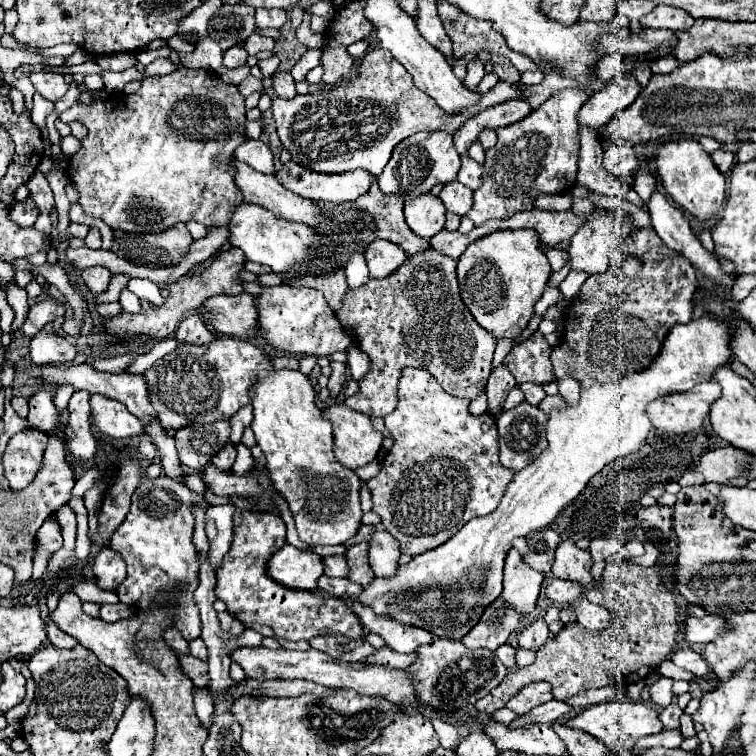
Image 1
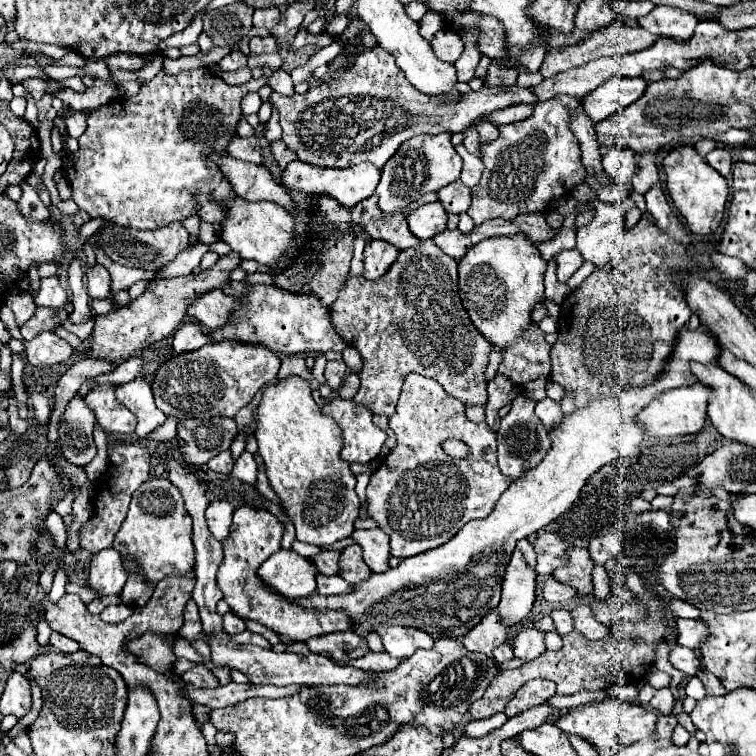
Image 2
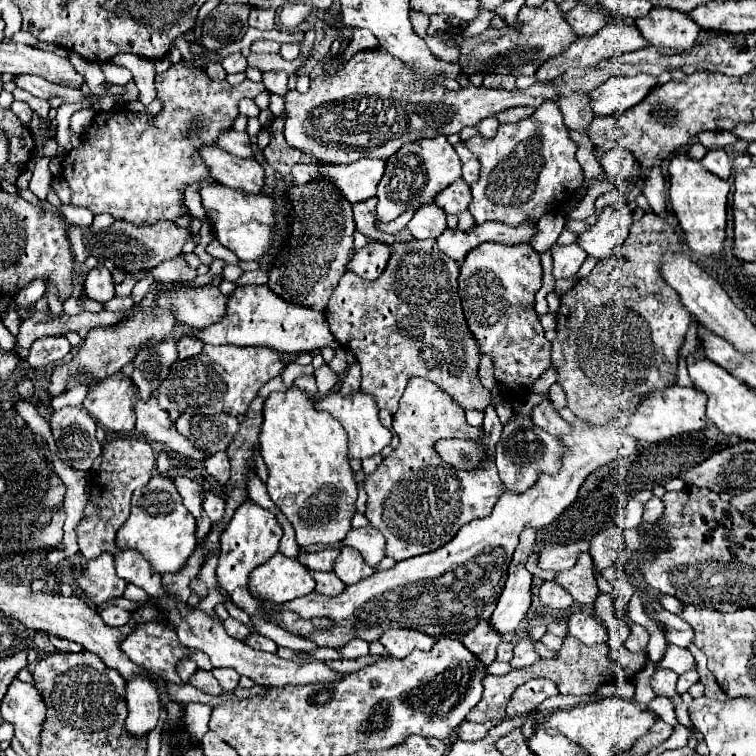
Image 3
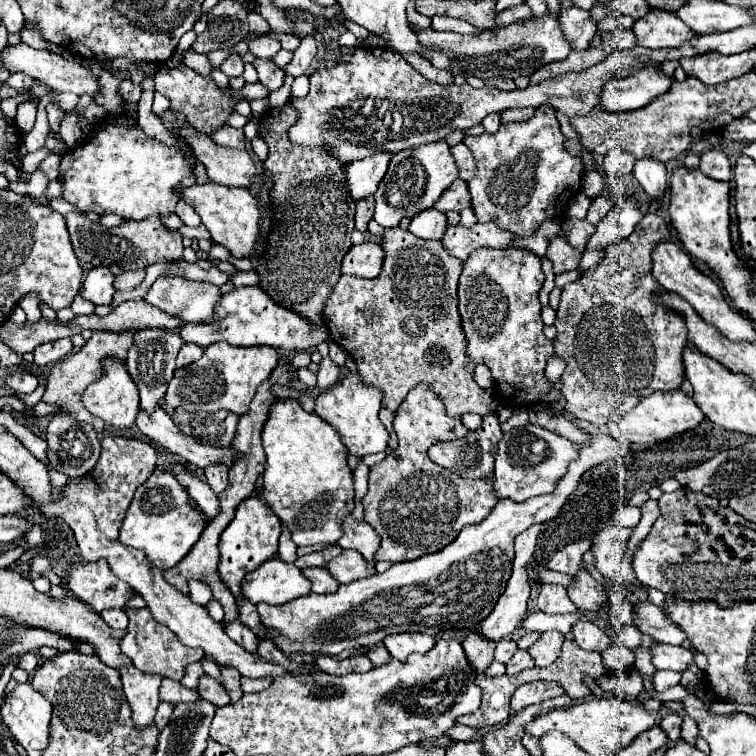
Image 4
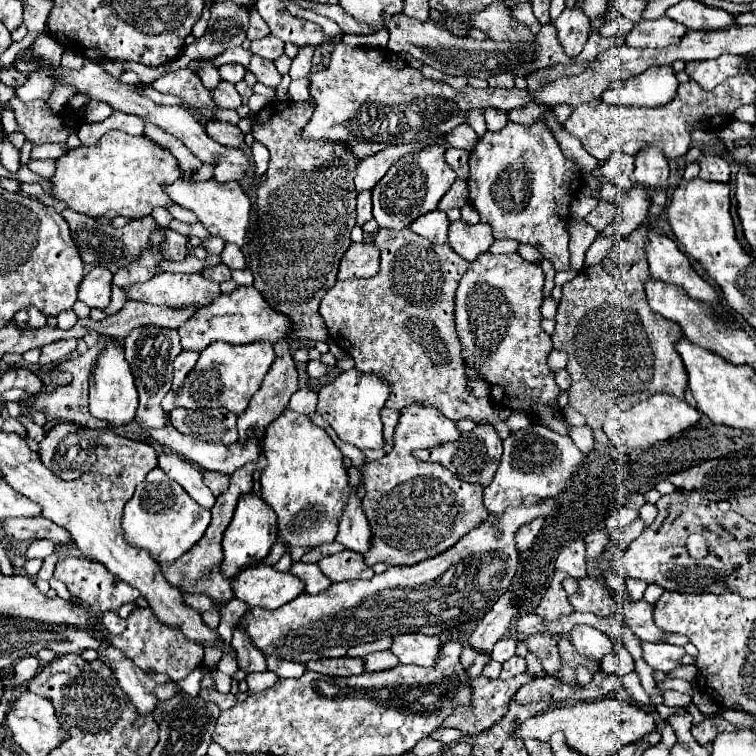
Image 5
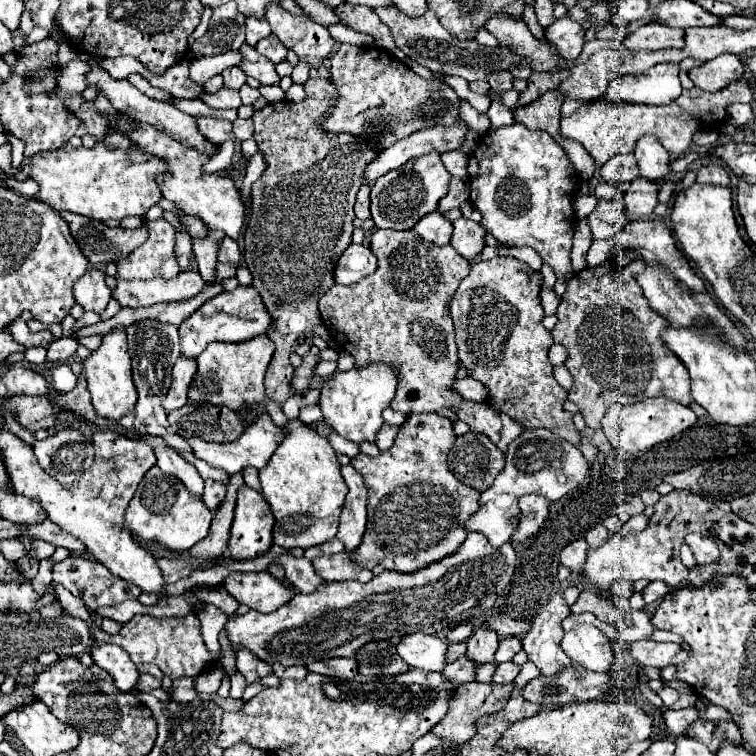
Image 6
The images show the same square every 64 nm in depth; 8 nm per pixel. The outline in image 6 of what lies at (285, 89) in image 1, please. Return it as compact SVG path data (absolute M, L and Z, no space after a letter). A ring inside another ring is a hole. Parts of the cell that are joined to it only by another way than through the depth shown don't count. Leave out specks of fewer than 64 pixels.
M244 44L240 48L240 52L242 52L242 60L238 62L238 68L242 68L246 76L252 76L252 78L260 80L262 84L278 84L280 82L280 76L276 74L274 64L268 58L260 56L252 46Z

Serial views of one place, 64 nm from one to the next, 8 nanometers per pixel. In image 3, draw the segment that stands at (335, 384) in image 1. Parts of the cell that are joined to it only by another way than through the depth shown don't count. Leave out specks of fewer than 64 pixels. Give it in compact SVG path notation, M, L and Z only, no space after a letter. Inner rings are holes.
M336 348L336 350L334 350L334 358L332 358L332 362L330 362L330 368L336 370L340 376L346 372L348 362L346 362L346 350L344 350L344 348Z

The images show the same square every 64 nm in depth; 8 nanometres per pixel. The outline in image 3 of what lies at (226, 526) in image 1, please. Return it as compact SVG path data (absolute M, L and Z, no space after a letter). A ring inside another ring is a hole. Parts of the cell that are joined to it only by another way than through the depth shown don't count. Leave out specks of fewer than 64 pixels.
M210 490L202 492L202 508L214 522L222 520L222 516L224 516L224 500L220 496L212 494Z

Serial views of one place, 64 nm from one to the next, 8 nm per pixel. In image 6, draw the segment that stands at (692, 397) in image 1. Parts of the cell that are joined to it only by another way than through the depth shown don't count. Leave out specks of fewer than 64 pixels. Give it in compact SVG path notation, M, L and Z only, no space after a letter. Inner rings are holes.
M646 398L636 404L612 404L602 418L602 432L612 444L616 454L646 452L652 446L674 438L696 422L696 414L682 404L676 404L668 398Z

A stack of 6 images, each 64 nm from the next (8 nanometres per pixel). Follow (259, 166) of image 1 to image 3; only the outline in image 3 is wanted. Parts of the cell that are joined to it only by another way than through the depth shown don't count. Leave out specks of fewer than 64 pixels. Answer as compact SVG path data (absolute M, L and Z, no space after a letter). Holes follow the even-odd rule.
M228 130L228 132L222 132L216 140L216 144L222 148L222 150L228 150L236 156L244 156L244 158L252 158L252 146L250 146L250 140L248 140L248 134L246 132L236 132L236 130Z

